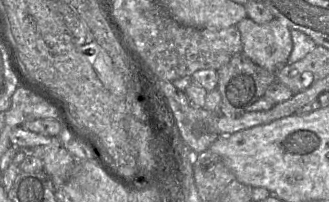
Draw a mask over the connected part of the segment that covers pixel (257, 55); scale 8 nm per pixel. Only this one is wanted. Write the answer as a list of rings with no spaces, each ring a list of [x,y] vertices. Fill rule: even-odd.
[[[246,17],[237,25],[242,52],[258,66],[268,71],[282,69],[293,49],[290,29],[277,19],[257,24]]]

